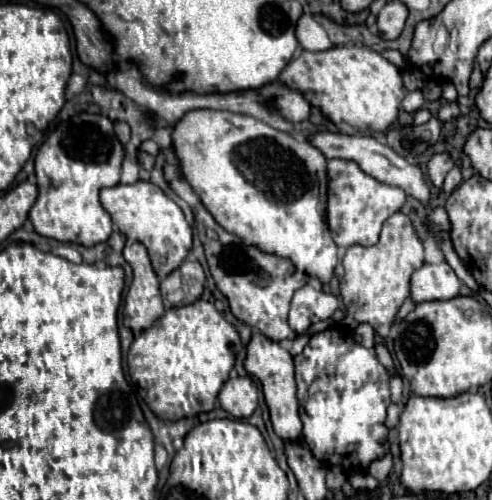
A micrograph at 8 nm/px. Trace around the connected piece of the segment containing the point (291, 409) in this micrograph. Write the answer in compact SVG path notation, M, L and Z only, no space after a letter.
M253 333L251 343L247 345L247 359L245 359L245 369L249 375L255 375L261 385L263 385L263 395L271 413L271 423L275 433L285 441L285 443L301 443L301 417L299 417L299 401L297 401L297 383L293 375L293 357L289 351L281 349L279 343L267 339L261 333Z

